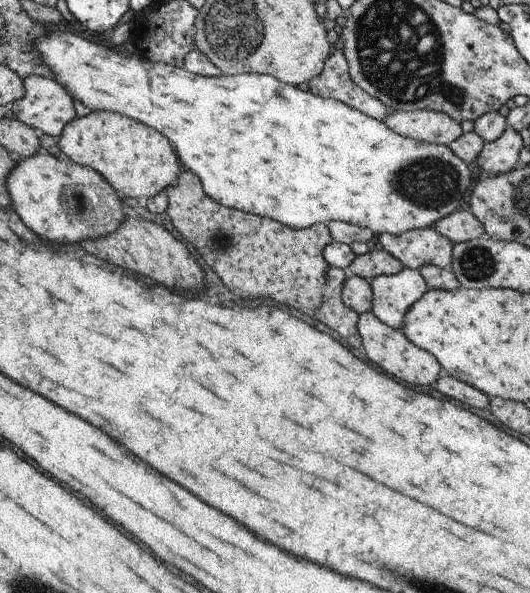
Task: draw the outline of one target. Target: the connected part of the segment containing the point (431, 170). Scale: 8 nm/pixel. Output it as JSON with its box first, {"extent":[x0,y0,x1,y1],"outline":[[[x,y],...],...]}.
{"extent":[36,28,471,235],"outline":[[[53,28],[46,38],[36,40],[36,48],[39,50],[40,58],[55,74],[55,81],[59,82],[73,99],[77,98],[82,104],[90,107],[92,111],[107,110],[119,112],[162,133],[172,143],[177,157],[180,159],[181,167],[198,175],[205,193],[217,201],[217,203],[274,219],[296,230],[311,227],[316,223],[327,225],[333,220],[355,224],[362,228],[369,228],[377,235],[385,232],[399,235],[409,230],[433,227],[438,219],[453,213],[461,205],[461,199],[463,199],[465,191],[471,185],[469,167],[449,149],[449,146],[424,143],[402,136],[389,129],[389,126],[383,120],[379,121],[369,117],[358,109],[335,98],[324,98],[315,95],[311,91],[303,91],[298,86],[279,81],[269,74],[221,75],[217,77],[195,75],[189,73],[184,67],[180,68],[173,64],[147,62],[146,59],[140,58],[137,54],[125,57],[125,55],[113,51],[108,43],[104,45],[103,43],[93,43],[93,41],[85,39],[83,35],[60,32],[57,28]]]}

